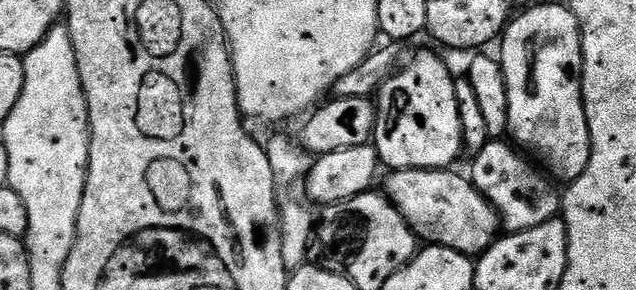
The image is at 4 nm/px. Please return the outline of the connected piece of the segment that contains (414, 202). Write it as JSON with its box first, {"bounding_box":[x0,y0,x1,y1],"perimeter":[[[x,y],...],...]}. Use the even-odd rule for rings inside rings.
{"bounding_box":[384,168,499,258],"perimeter":[[[398,168],[388,173],[384,195],[403,214],[418,241],[438,248],[450,248],[476,258],[486,252],[499,236],[499,217],[489,199],[457,170],[443,168]]]}

